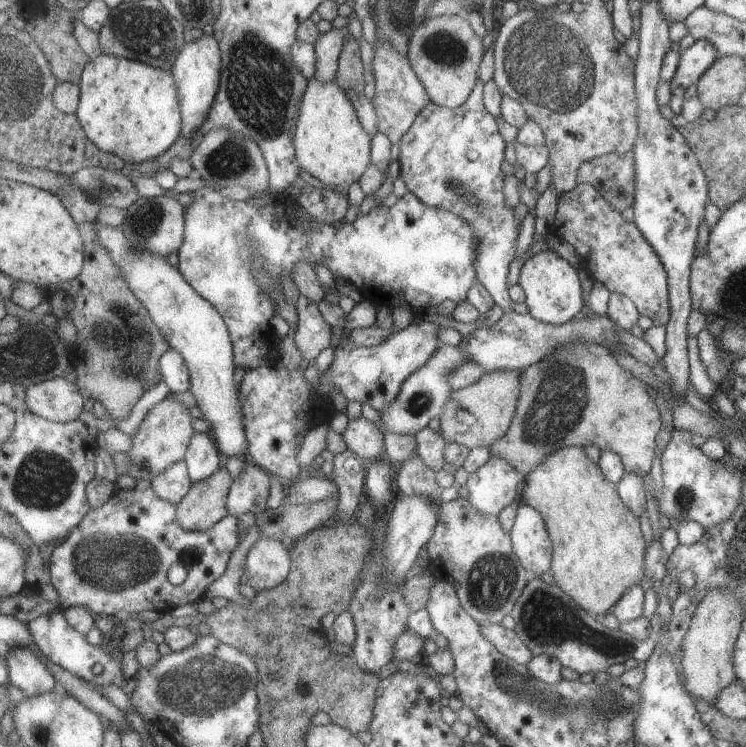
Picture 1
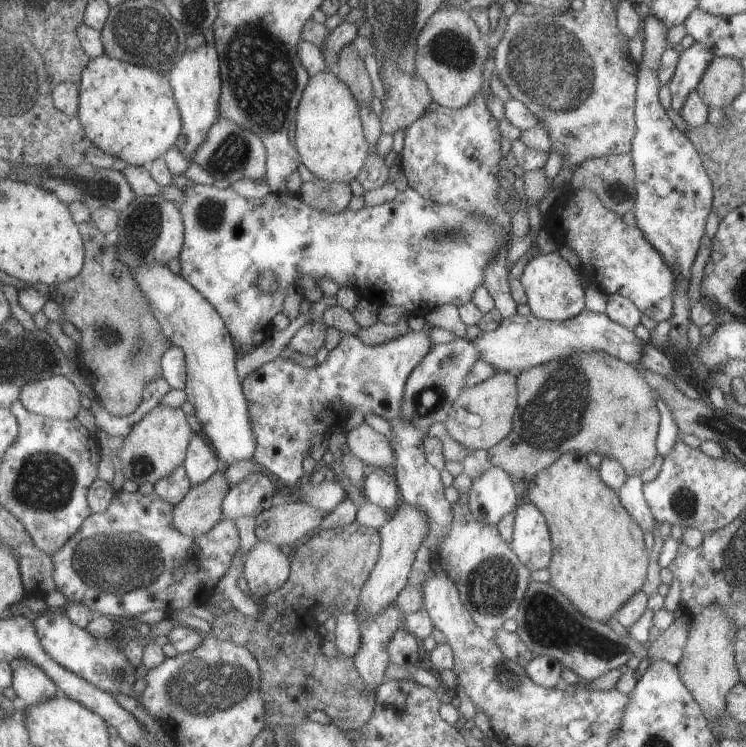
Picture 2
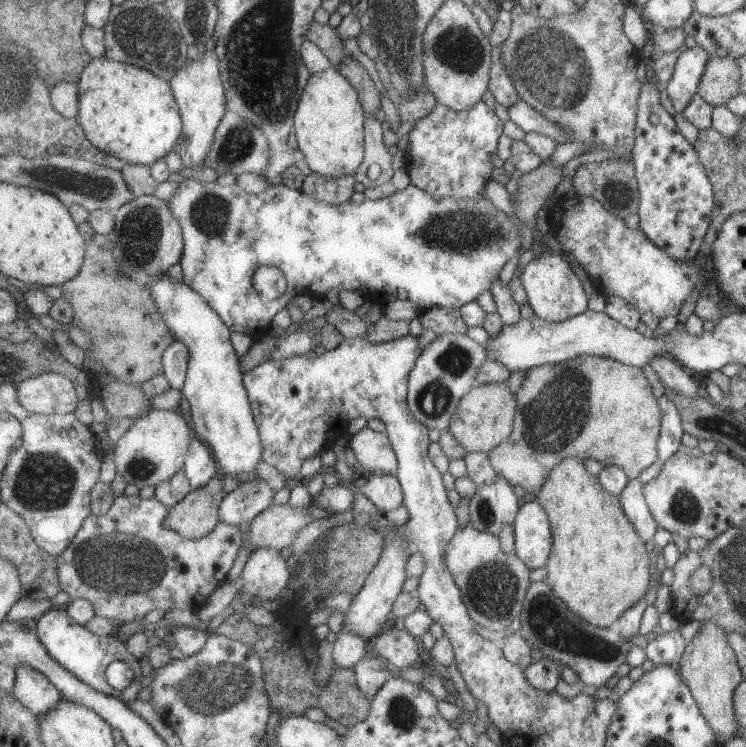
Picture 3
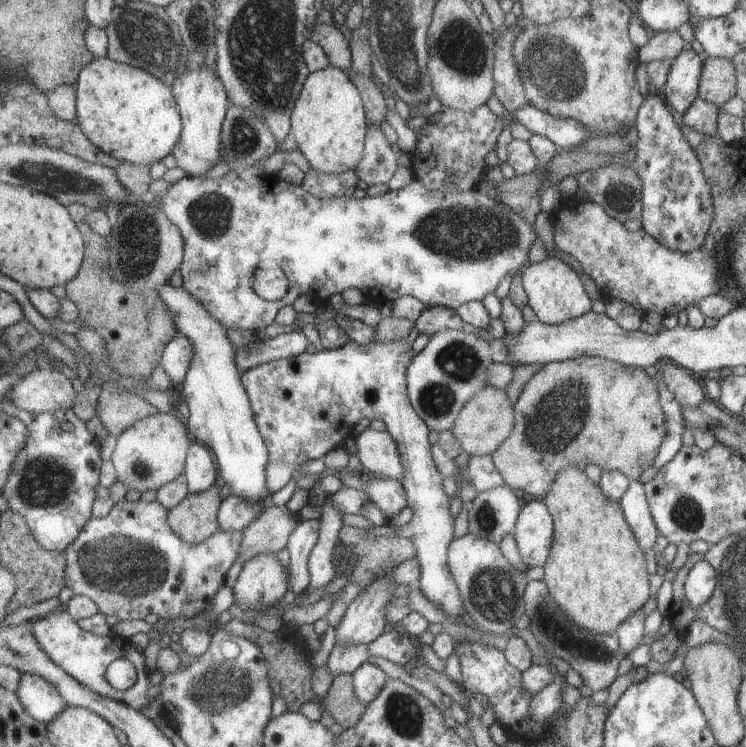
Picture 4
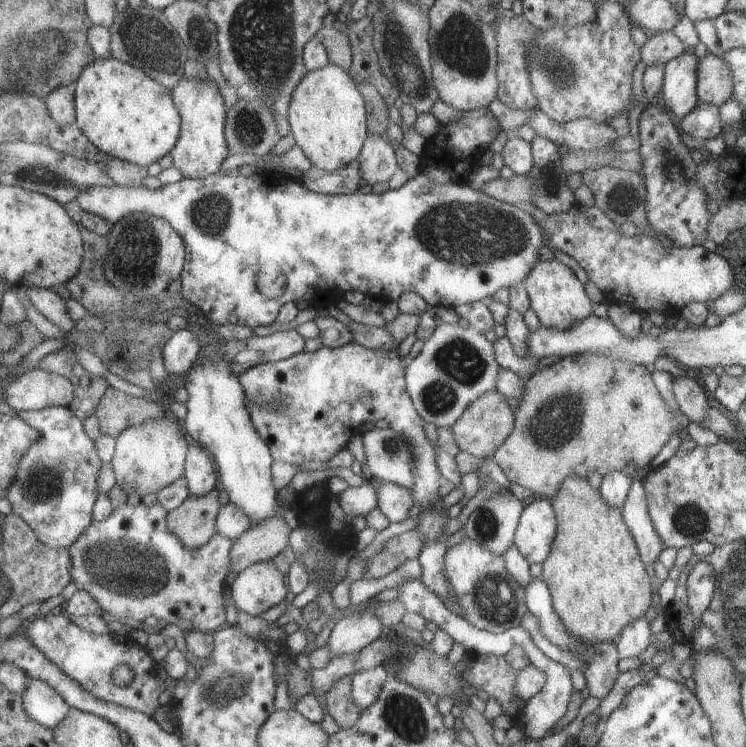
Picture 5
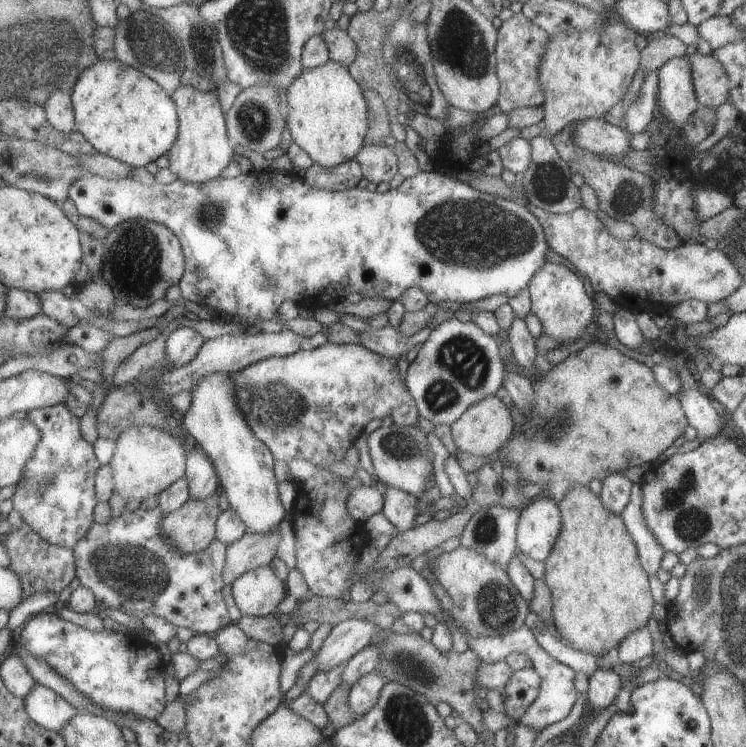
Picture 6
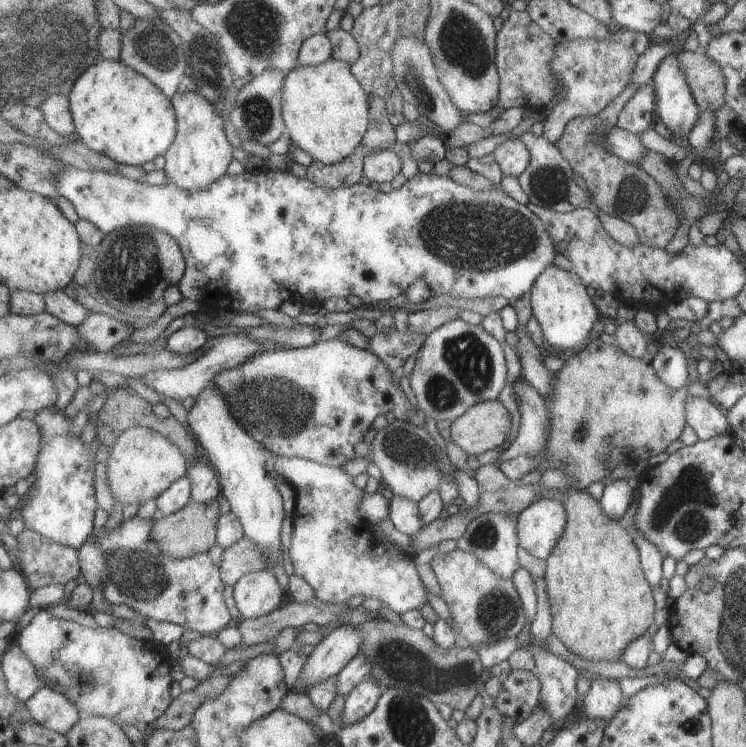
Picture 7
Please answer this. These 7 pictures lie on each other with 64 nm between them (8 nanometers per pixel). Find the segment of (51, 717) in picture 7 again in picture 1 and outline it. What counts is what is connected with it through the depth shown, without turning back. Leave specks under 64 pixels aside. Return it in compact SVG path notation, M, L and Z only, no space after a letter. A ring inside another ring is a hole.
M13 648L7 652L11 683L25 698L49 694L60 688L49 666L31 648Z

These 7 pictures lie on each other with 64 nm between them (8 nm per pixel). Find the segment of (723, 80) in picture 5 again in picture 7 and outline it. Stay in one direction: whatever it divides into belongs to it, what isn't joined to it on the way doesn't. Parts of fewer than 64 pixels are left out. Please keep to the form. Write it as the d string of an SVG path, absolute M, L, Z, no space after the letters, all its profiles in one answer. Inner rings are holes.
M700 50L693 53L682 51L675 55L683 70L685 84L693 96L699 111L715 112L723 105L723 74Z

